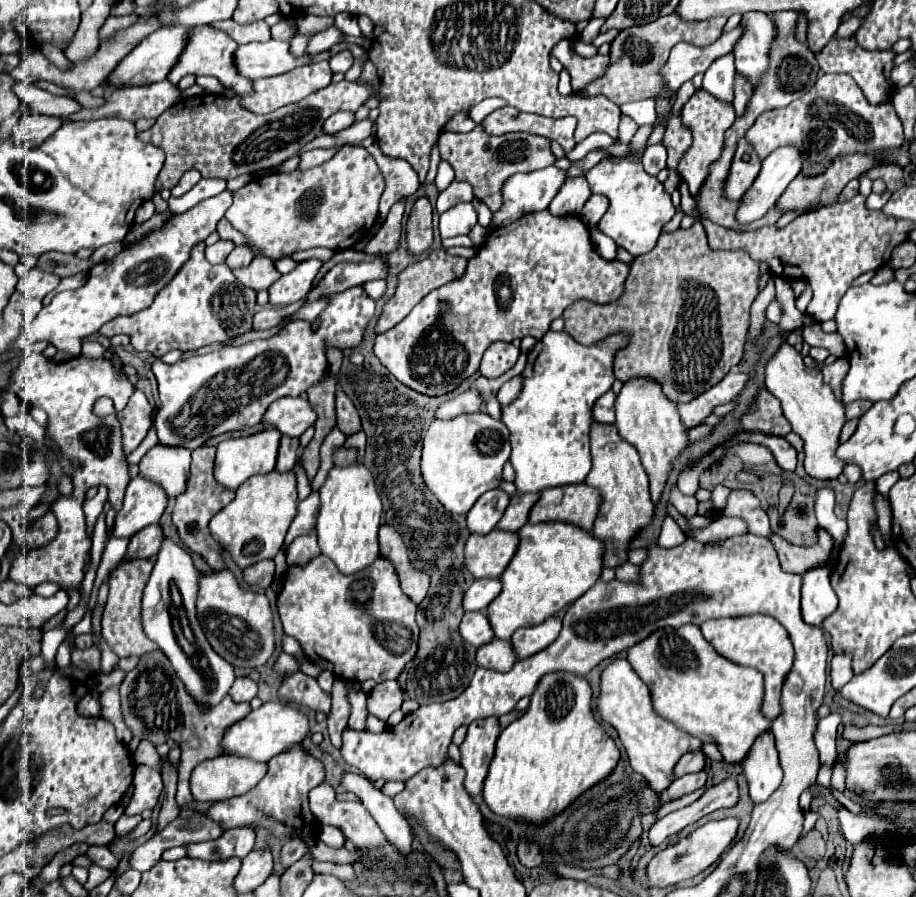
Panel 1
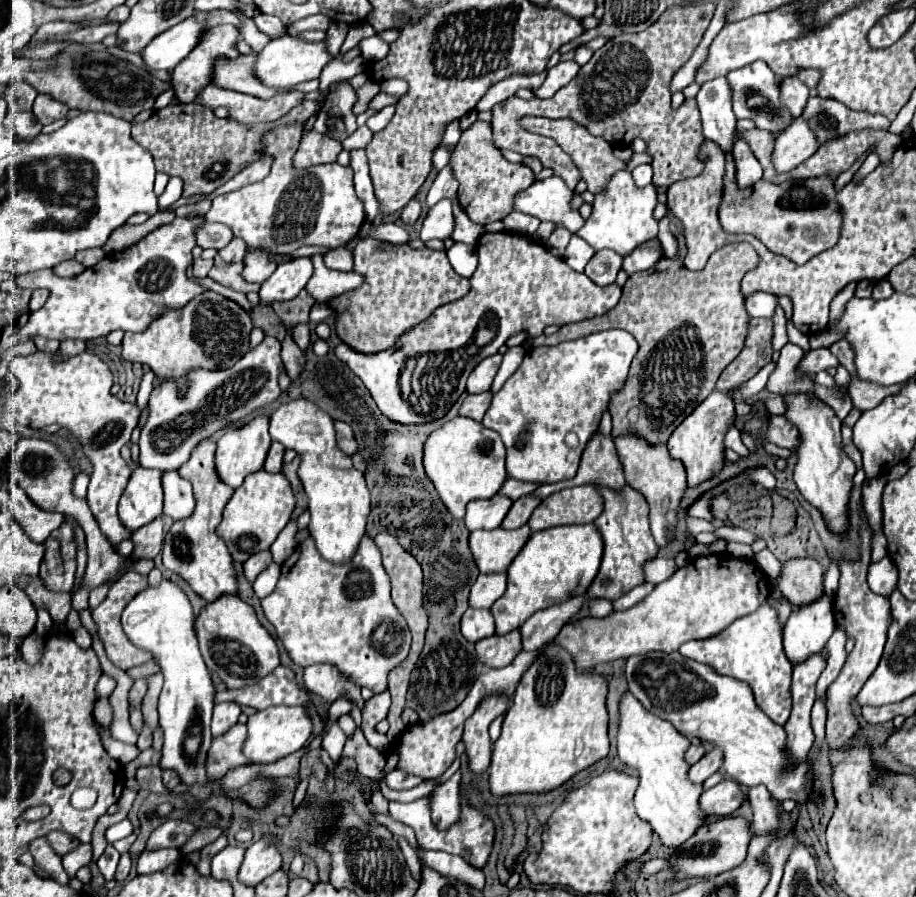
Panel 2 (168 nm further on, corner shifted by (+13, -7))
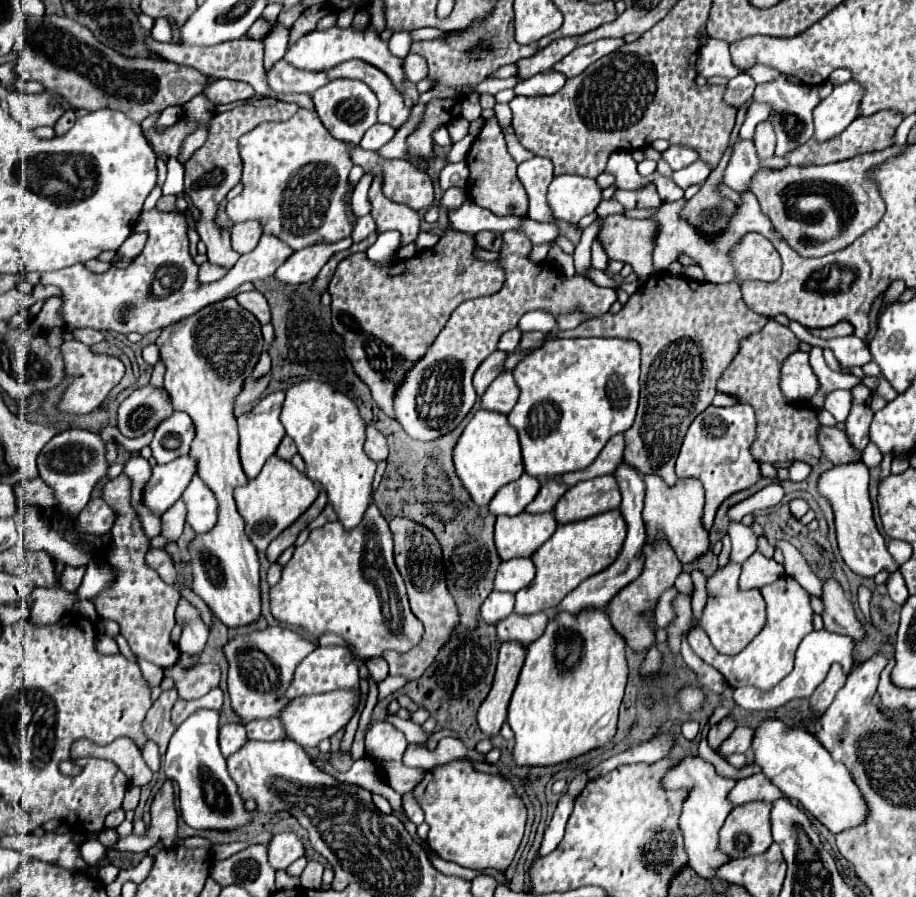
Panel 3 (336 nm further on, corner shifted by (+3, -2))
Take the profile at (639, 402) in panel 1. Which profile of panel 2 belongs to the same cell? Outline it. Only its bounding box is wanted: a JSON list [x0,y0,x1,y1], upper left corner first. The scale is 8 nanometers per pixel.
[614,434,686,548]

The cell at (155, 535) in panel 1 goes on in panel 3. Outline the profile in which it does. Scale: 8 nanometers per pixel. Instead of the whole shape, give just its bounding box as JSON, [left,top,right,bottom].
[162,501,186,541]

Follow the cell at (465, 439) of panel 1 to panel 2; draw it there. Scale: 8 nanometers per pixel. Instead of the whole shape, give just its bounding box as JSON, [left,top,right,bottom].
[424,416,508,518]

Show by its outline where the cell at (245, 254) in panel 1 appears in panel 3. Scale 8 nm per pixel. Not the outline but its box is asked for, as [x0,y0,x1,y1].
[232,221,262,253]

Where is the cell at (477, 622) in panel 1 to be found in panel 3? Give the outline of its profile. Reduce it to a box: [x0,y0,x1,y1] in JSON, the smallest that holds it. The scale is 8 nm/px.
[480,591,514,625]

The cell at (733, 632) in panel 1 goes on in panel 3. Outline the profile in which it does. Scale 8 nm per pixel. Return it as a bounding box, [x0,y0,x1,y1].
[688,575,812,693]

